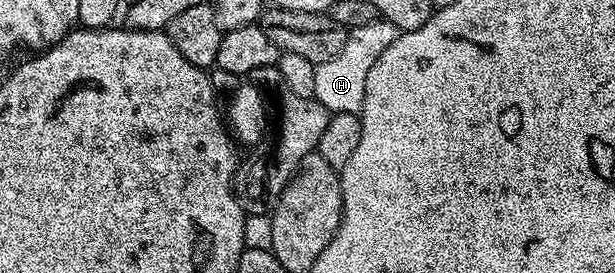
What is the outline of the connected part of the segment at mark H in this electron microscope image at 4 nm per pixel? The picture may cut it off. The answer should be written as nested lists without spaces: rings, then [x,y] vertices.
[[[377,18],[372,24],[363,24],[361,28],[352,28],[346,35],[344,48],[332,60],[319,62],[315,65],[316,92],[314,98],[331,114],[340,112],[352,112],[361,115],[364,104],[364,84],[368,84],[368,72],[372,72],[372,64],[380,60],[380,52],[392,44],[399,35],[396,24],[392,24],[387,18]]]

